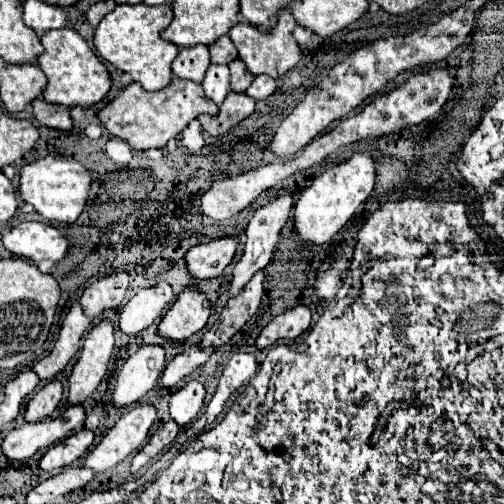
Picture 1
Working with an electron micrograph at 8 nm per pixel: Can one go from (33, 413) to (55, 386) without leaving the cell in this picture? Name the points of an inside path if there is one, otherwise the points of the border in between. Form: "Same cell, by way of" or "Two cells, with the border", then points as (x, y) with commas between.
Same cell, by way of (40, 398)

